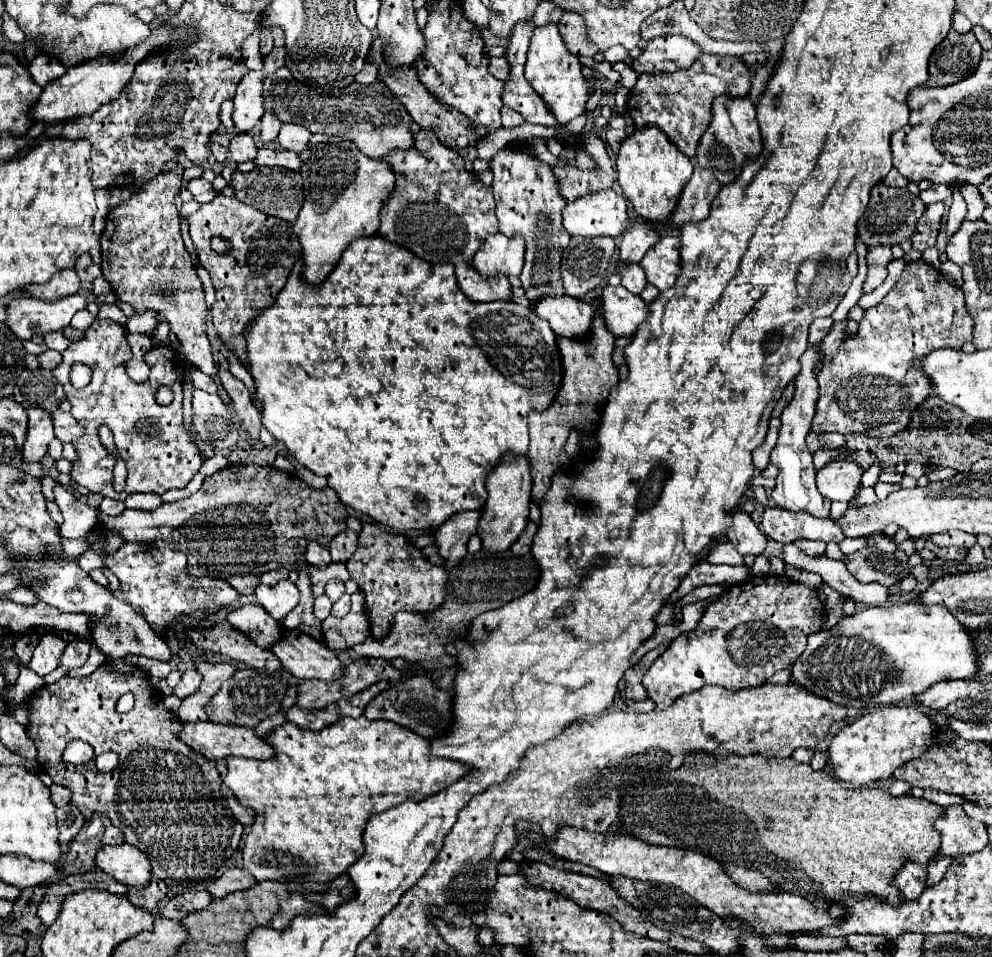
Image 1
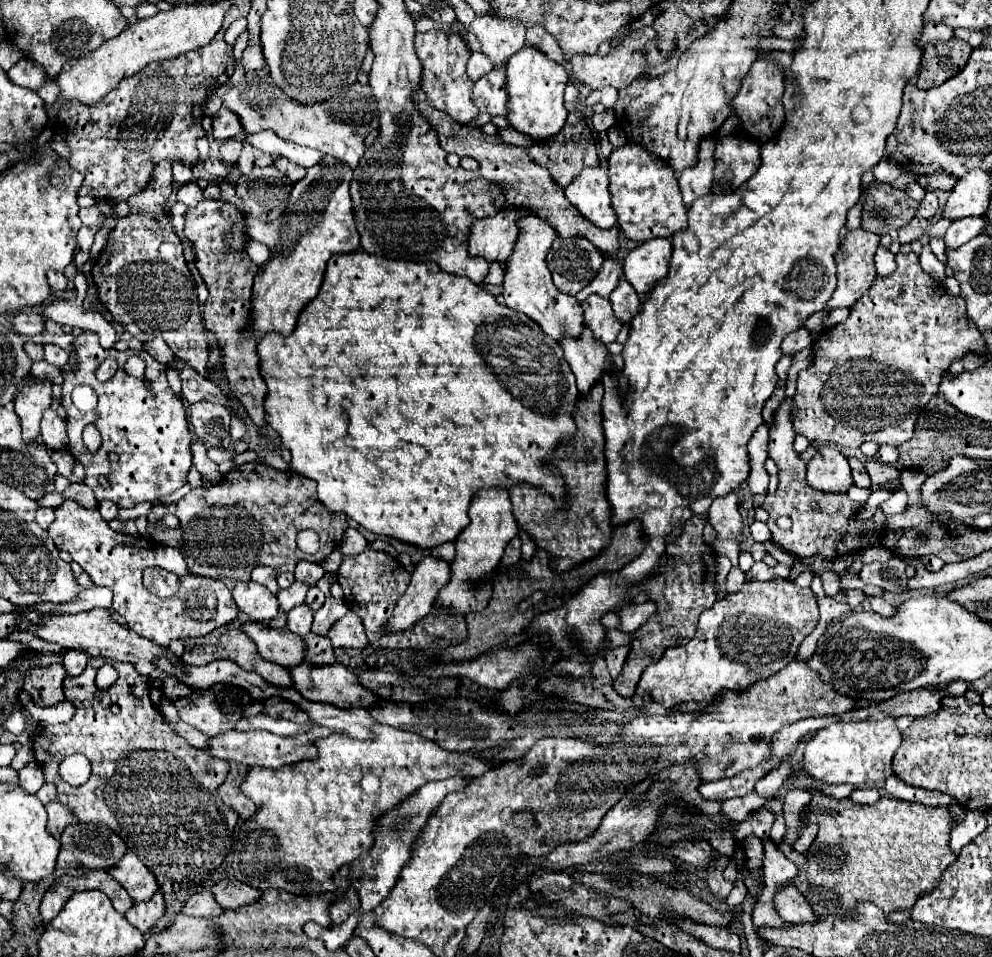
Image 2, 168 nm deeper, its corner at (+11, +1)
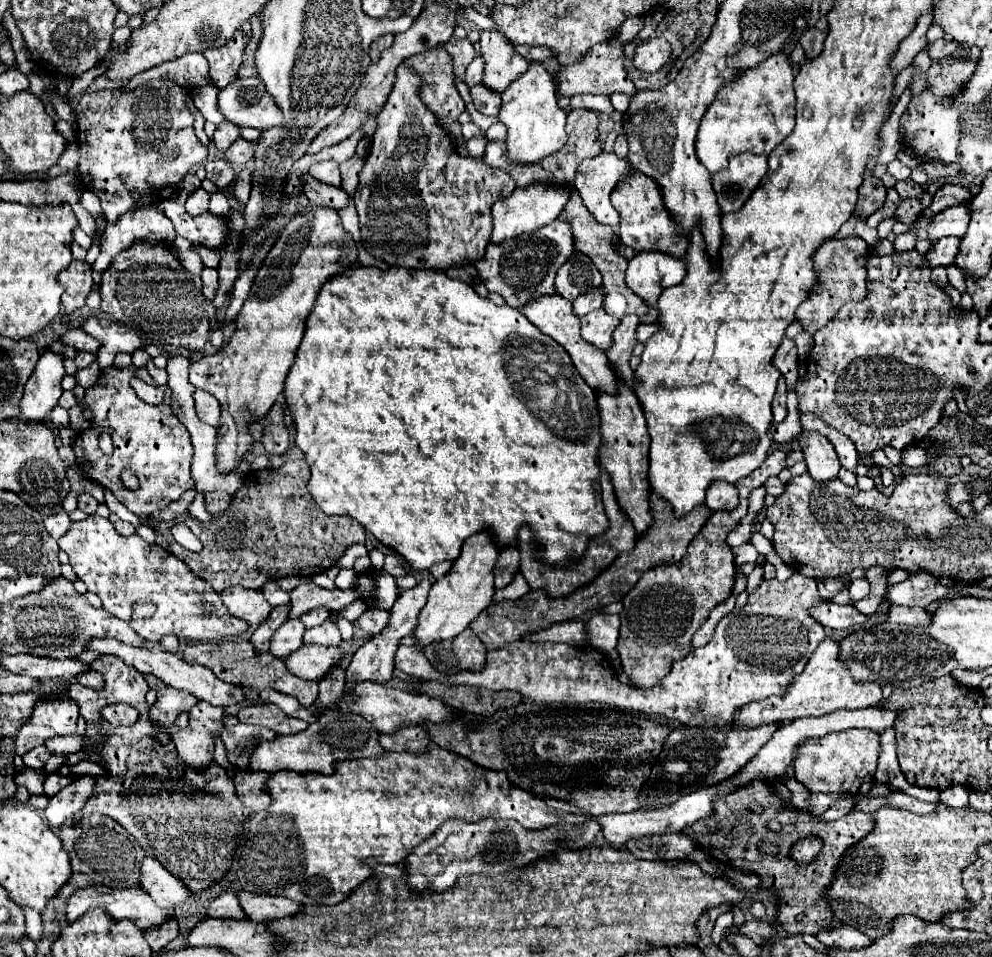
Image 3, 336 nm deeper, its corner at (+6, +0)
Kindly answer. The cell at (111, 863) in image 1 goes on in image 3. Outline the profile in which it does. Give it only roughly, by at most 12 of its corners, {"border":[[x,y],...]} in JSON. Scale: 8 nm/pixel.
{"border":[[145,857],[143,889],[165,909],[191,891],[157,859]]}

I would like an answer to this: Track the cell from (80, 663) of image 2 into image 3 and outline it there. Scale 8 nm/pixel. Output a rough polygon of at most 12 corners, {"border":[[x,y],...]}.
{"border":[[99,671],[83,673],[77,681],[89,689],[103,689]]}

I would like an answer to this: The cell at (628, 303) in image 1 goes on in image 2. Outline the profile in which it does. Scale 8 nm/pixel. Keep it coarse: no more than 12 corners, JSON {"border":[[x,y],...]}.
{"border":[[590,294],[584,324],[596,340],[614,342],[624,322],[608,298]]}

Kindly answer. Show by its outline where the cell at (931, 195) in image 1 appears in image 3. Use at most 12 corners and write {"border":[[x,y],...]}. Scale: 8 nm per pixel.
{"border":[[913,179],[897,181],[901,197],[919,197],[923,189]]}

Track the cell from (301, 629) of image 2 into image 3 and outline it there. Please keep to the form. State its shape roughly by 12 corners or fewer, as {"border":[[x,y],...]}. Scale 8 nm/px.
{"border":[[301,619],[285,621],[271,639],[269,653],[285,661],[305,627]]}

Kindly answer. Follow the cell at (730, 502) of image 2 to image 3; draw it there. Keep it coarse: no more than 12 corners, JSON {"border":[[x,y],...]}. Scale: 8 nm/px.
{"border":[[713,481],[705,503],[713,511],[737,507],[737,489],[727,481]]}

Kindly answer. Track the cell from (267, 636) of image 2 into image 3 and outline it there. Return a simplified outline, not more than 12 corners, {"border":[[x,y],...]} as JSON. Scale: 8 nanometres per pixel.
{"border":[[303,645],[285,663],[321,681],[345,659],[341,647]]}

